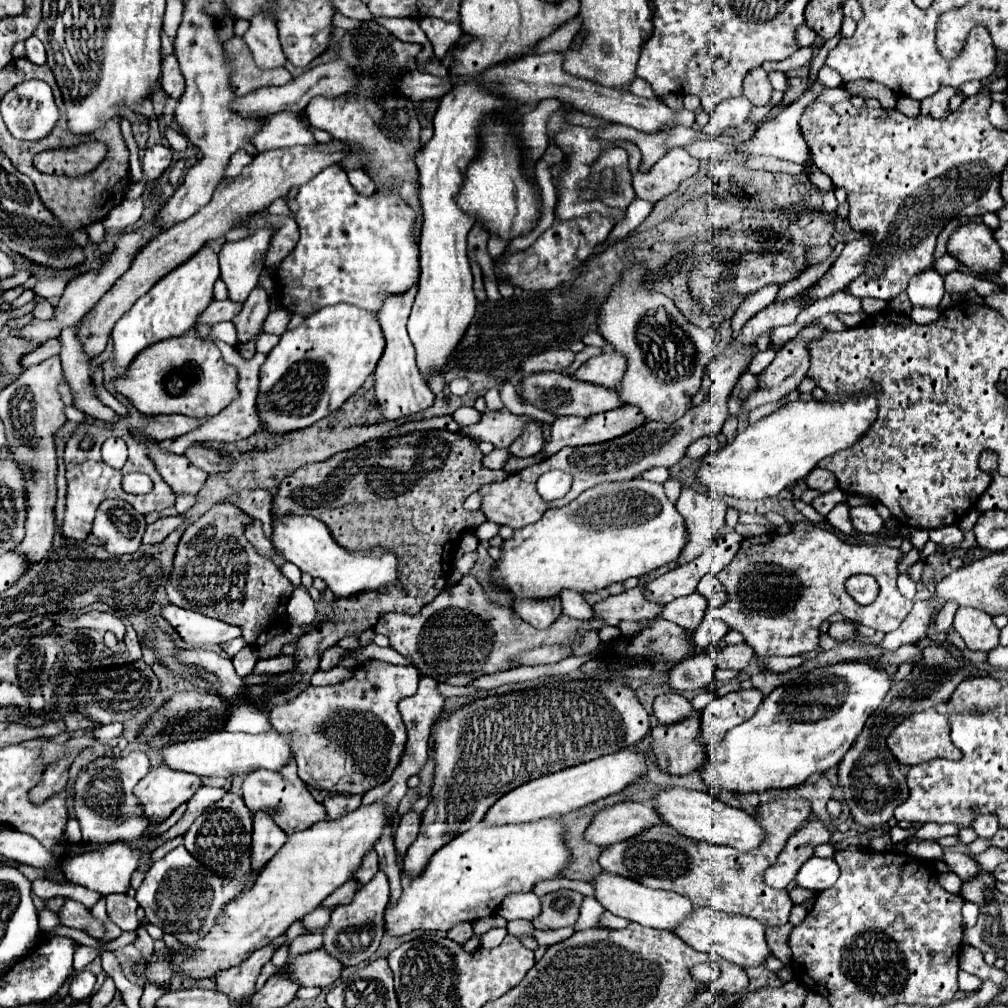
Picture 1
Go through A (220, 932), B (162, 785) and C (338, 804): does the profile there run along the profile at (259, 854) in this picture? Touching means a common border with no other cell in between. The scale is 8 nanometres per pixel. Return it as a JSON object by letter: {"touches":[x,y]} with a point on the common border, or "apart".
{"A":{"touches":[276,853]},"B":"apart","C":"apart"}

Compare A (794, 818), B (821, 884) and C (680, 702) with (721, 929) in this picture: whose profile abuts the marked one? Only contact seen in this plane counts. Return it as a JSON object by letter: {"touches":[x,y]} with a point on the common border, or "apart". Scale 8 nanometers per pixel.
{"A":{"touches":[733,912]},"B":"apart","C":"apart"}

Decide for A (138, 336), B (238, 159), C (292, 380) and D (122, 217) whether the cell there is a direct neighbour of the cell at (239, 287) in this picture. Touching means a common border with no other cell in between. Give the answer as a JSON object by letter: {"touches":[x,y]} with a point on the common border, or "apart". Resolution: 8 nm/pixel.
{"A":{"touches":[218,266]},"B":"apart","C":"apart","D":"apart"}

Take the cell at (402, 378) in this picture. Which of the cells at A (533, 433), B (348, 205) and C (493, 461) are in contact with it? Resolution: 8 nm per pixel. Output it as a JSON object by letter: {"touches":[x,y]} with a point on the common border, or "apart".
{"A":"apart","B":{"touches":[394,295]},"C":"apart"}

